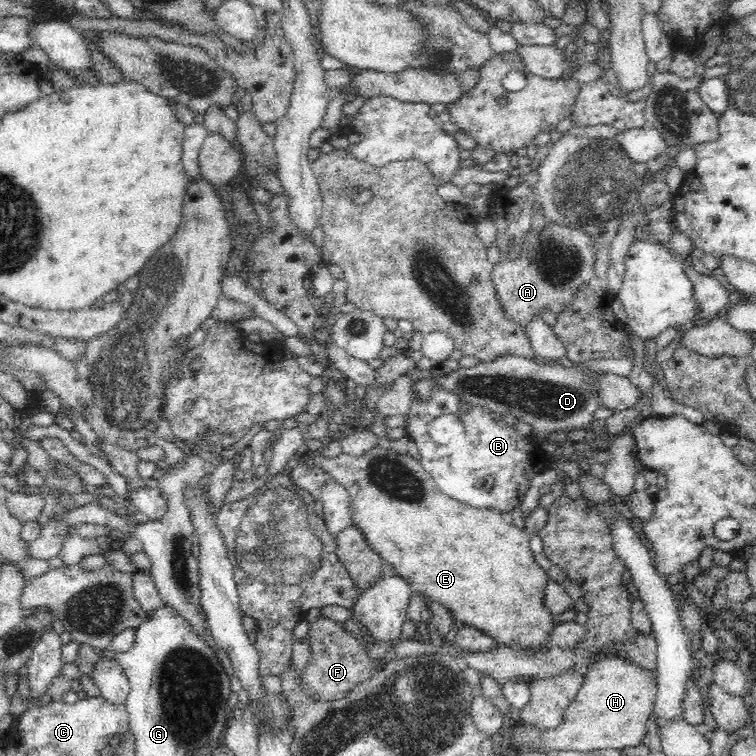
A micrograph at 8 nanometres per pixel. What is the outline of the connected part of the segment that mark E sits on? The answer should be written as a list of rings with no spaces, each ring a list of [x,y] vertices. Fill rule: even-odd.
[[[382,438],[380,443],[374,444],[370,450],[366,450],[360,456],[350,456],[349,454],[341,453],[336,457],[329,458],[324,457],[320,453],[315,455],[319,466],[332,477],[332,480],[340,483],[348,491],[348,495],[350,495],[350,507],[352,507],[352,524],[360,526],[360,531],[364,533],[369,546],[372,546],[373,550],[379,552],[379,556],[386,565],[392,567],[392,570],[401,578],[414,581],[414,584],[418,585],[418,589],[427,593],[428,598],[446,607],[458,625],[474,627],[474,629],[487,634],[487,636],[495,640],[496,647],[507,646],[507,648],[512,648],[513,650],[548,649],[552,645],[552,630],[557,624],[554,622],[555,616],[545,607],[545,589],[550,581],[548,574],[535,562],[534,554],[532,554],[530,548],[530,536],[526,535],[525,530],[518,529],[513,523],[504,520],[504,513],[502,512],[472,509],[446,496],[437,487],[433,476],[423,469],[419,460],[414,459],[408,454],[397,453],[389,443],[389,438]]]

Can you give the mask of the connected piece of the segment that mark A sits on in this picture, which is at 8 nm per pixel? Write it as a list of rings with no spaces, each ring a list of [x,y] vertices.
[[[547,222],[540,233],[528,230],[521,241],[512,239],[509,250],[493,268],[492,282],[504,310],[522,326],[548,308],[554,314],[570,309],[574,294],[595,277],[596,247],[588,233]]]

